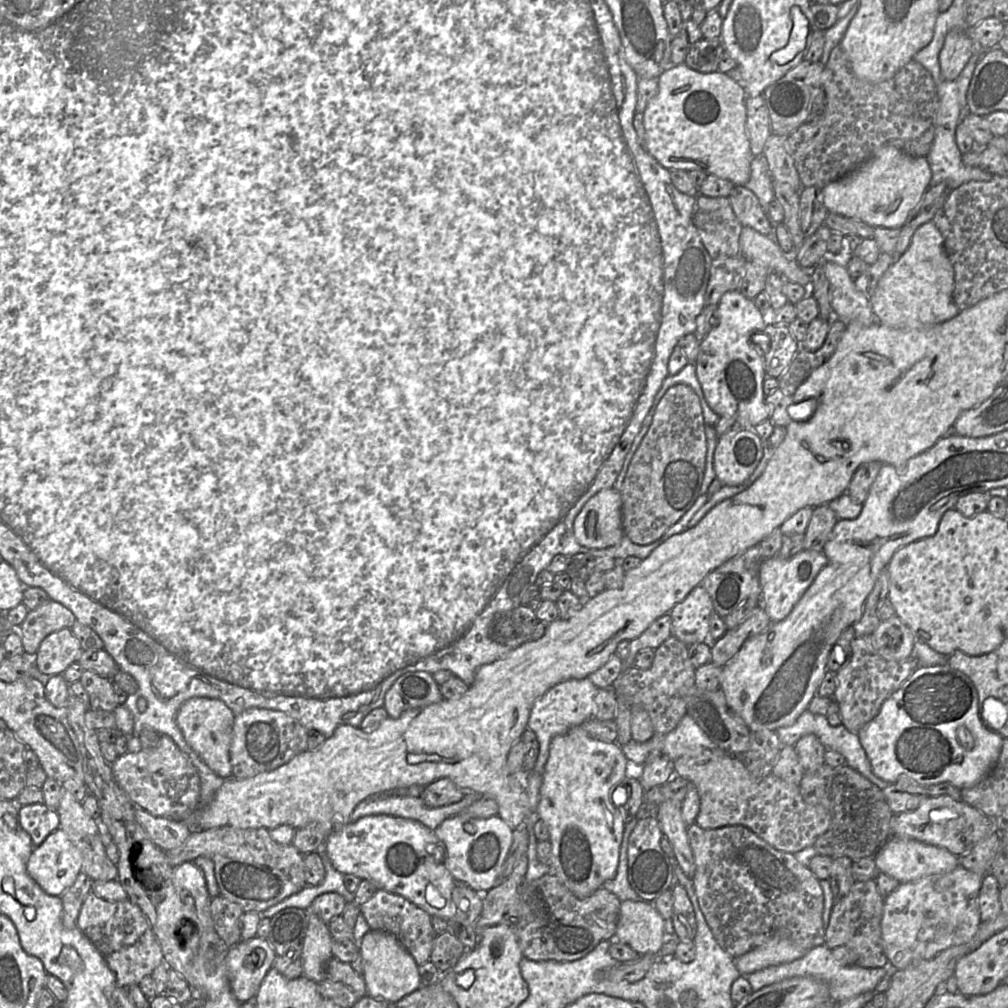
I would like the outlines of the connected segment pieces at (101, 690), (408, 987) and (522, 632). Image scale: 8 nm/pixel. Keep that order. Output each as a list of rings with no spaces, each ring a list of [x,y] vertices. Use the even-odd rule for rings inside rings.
[[[85,670],[79,682],[89,696],[89,707],[112,712],[120,705],[117,702],[113,691],[113,682],[110,679]]]
[[[370,930],[359,944],[367,995],[376,1000],[394,1003],[421,986],[418,965],[411,954],[391,933]]]
[[[518,606],[496,617],[489,626],[488,636],[498,644],[516,648],[532,640],[532,632],[538,622],[534,609]]]

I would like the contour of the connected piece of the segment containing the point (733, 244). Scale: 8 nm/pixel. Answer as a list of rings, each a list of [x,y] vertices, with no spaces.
[[[696,196],[692,221],[713,260],[740,254],[743,226],[733,212],[728,197]]]

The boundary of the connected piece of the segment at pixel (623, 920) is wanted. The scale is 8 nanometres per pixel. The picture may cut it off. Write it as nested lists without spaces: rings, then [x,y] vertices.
[[[621,901],[614,940],[629,945],[640,955],[658,954],[665,920],[648,901]]]

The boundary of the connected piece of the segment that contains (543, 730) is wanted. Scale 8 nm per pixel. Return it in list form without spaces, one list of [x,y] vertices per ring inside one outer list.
[[[589,677],[582,679],[570,679],[560,682],[551,687],[546,693],[534,702],[527,729],[532,730],[539,743],[539,754],[537,756],[533,772],[543,772],[549,747],[554,736],[566,734],[570,729],[580,726],[583,722],[594,718],[596,713],[595,696],[598,688],[592,683]]]

